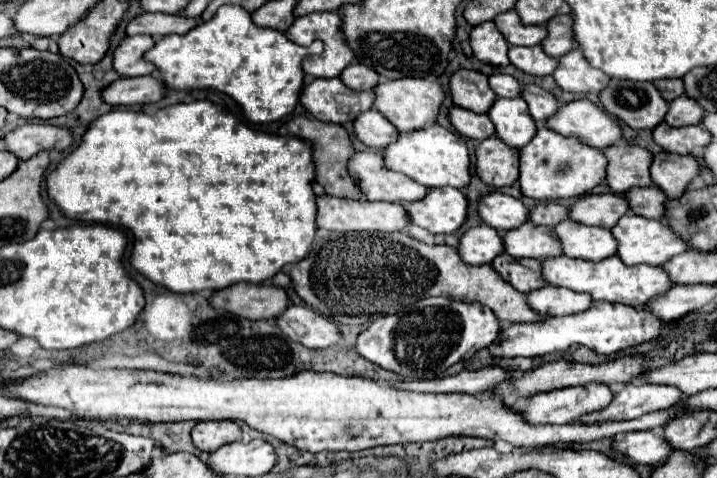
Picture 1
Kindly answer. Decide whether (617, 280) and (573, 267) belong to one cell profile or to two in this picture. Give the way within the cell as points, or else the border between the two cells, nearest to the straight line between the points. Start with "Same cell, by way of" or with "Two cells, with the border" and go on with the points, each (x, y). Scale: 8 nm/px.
Same cell, by way of (589, 284)

